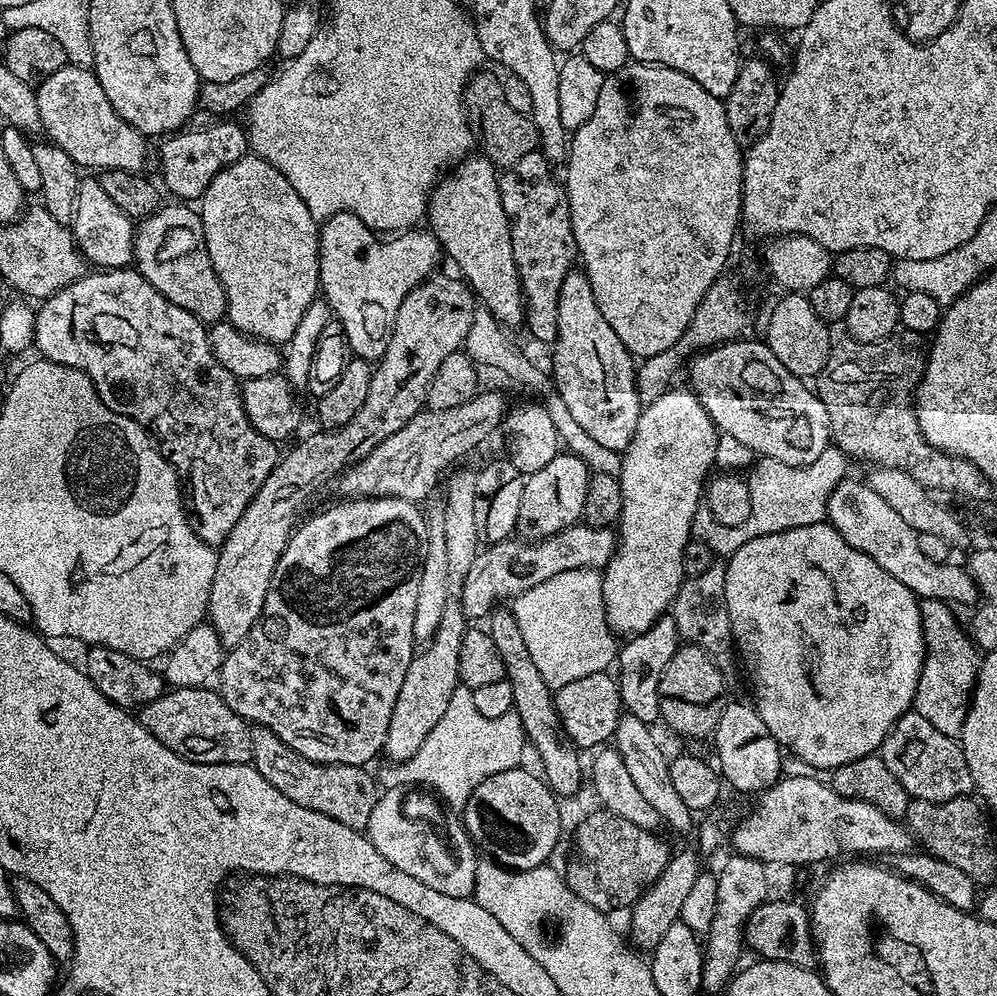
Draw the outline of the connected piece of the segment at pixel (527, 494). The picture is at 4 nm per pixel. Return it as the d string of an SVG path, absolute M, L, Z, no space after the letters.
M567 450L551 458L542 470L528 474L522 490L522 506L518 506L516 532L525 541L534 541L545 540L563 528L571 528L583 517L589 475L590 471L582 458L573 456Z

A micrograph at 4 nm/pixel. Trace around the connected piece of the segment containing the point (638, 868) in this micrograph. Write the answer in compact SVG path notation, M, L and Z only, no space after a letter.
M595 811L585 818L585 828L576 832L576 857L568 864L566 879L582 902L590 902L599 912L613 914L631 909L644 889L666 870L670 851L656 832L634 826L634 822L626 822L613 812Z

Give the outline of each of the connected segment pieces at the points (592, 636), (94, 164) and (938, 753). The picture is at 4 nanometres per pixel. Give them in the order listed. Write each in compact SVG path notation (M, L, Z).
M579 568L554 574L554 578L546 578L546 582L517 596L511 601L510 607L514 618L518 620L518 630L522 630L526 638L526 646L530 646L530 658L534 658L534 663L546 676L549 688L555 690L566 686L566 682L574 682L574 678L608 672L611 664L613 667L618 656L618 640L608 625L602 598L602 576L597 569Z
M67 63L38 85L36 97L47 139L64 150L81 169L113 168L137 174L145 171L149 141L110 106L110 98L106 98L106 90L102 90L95 71Z
M910 710L892 728L892 733L884 739L878 749L886 762L886 767L898 782L908 791L909 797L926 802L950 802L950 798L972 796L972 775L966 766L964 751L953 737L934 730L922 714Z

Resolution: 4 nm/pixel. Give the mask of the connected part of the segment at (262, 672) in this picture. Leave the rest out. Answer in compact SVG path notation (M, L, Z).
M400 497L344 498L340 502L317 516L309 515L293 531L274 570L272 589L266 594L262 614L256 620L252 632L246 634L244 641L225 655L224 663L220 665L218 691L226 706L234 710L234 714L247 720L249 725L274 730L274 734L278 734L278 738L282 738L290 750L302 754L302 758L310 758L310 762L368 766L376 755L379 757L384 751L386 730L390 730L390 714L394 714L398 690L402 690L402 681L406 679L406 670L418 644L414 638L414 605L418 599L418 581L422 579L424 552L428 548L428 521L425 513L420 513L415 503Z

